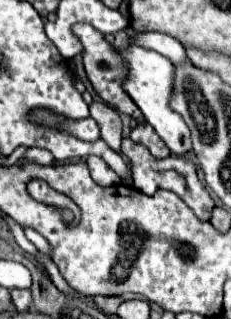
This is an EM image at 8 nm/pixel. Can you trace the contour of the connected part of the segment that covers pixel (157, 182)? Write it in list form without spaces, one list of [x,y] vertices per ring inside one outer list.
[[[122,138],[122,154],[128,156],[128,160],[132,162],[132,172],[134,172],[134,188],[140,188],[144,194],[154,194],[158,188],[164,190],[174,190],[192,210],[200,220],[210,220],[212,208],[214,208],[214,200],[210,198],[210,194],[206,192],[206,188],[202,186],[202,182],[196,176],[196,164],[188,158],[182,156],[168,156],[168,158],[154,158],[150,154],[148,148],[144,148],[142,144],[130,140],[130,138]]]

